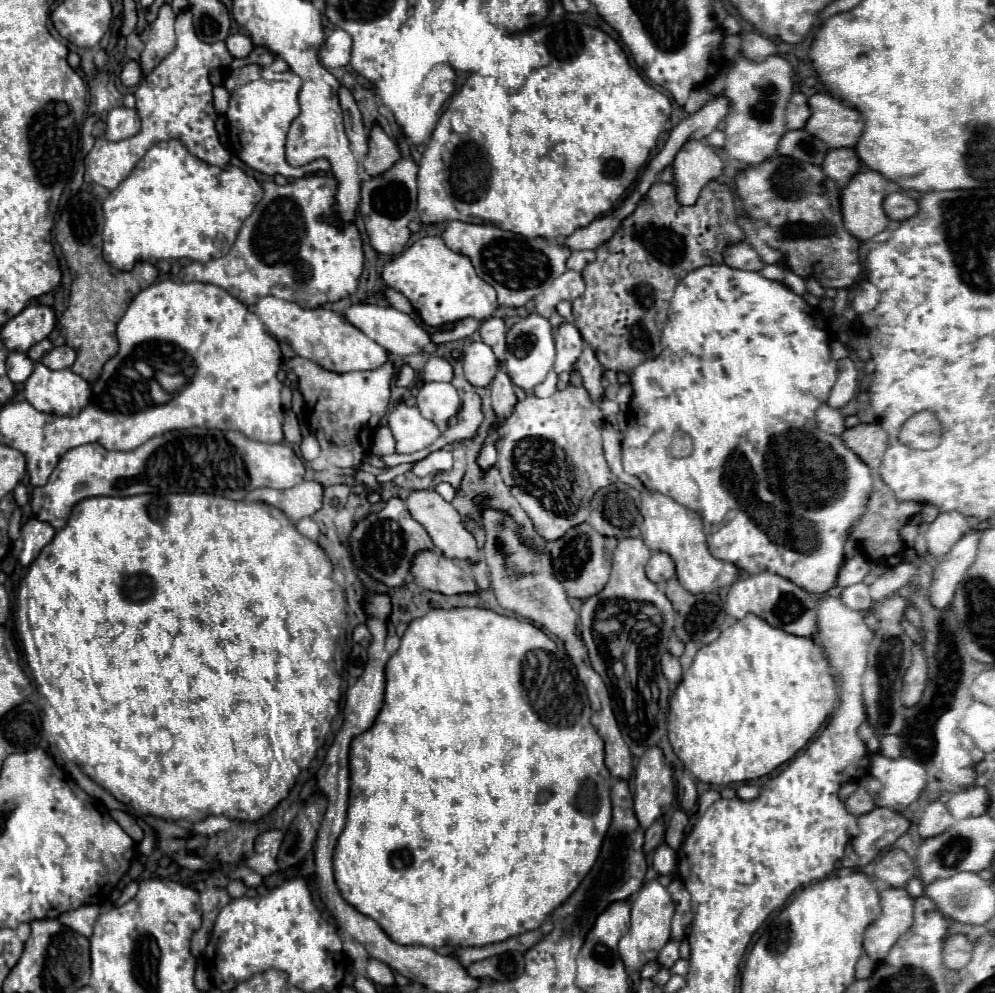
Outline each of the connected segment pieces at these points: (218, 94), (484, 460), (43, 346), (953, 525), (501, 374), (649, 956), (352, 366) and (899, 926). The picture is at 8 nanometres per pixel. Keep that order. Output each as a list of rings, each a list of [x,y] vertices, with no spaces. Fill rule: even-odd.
[[[216,85],[214,87],[214,109],[218,113],[226,113],[228,109],[228,99],[230,99],[230,93],[224,85]]]
[[[490,431],[490,433],[488,433],[488,437],[486,437],[486,441],[484,441],[484,447],[482,447],[482,451],[480,451],[480,457],[478,457],[480,467],[488,469],[488,467],[492,467],[492,465],[498,461],[498,453],[496,453],[496,449],[494,449],[494,443],[496,443],[498,439],[500,439],[500,437],[498,437],[496,431]]]
[[[44,339],[44,341],[40,341],[40,343],[36,343],[30,351],[28,351],[28,357],[32,359],[32,361],[40,361],[48,351],[52,349],[52,343],[48,341],[48,339]]]
[[[948,511],[948,513],[940,513],[926,529],[924,537],[928,543],[928,553],[934,557],[942,557],[946,555],[952,545],[970,531],[968,521],[964,515],[960,515],[958,511]]]
[[[498,371],[494,381],[490,383],[492,389],[492,407],[496,417],[502,421],[512,413],[512,407],[516,403],[516,395],[514,395],[514,385],[510,381],[510,377],[506,375],[506,371]]]
[[[658,881],[644,883],[644,887],[636,893],[636,897],[632,901],[630,929],[620,939],[620,957],[622,957],[622,963],[624,963],[628,973],[640,971],[644,963],[658,957],[660,949],[670,939],[670,919],[672,919],[672,915],[674,915],[674,903],[672,903],[668,891]]]
[[[268,295],[258,299],[258,303],[254,305],[254,313],[260,317],[268,333],[288,343],[298,357],[312,359],[314,363],[318,363],[320,367],[328,371],[340,371],[340,373],[368,371],[368,369],[380,367],[388,359],[388,353],[384,347],[368,339],[360,329],[350,325],[340,313],[334,313],[330,309],[324,309],[324,307],[306,309],[306,307],[300,307],[298,303]]]
[[[888,887],[880,893],[882,913],[864,933],[864,951],[872,961],[882,961],[900,935],[912,925],[914,899],[906,889]]]

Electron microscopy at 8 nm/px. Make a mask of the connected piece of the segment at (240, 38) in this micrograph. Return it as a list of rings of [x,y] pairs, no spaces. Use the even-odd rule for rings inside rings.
[[[236,33],[236,35],[230,35],[226,39],[226,47],[228,47],[228,51],[230,51],[232,57],[246,57],[252,51],[254,45],[252,45],[252,39],[248,35]]]

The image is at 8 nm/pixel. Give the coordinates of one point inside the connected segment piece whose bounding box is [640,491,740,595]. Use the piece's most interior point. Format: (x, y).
(668, 526)

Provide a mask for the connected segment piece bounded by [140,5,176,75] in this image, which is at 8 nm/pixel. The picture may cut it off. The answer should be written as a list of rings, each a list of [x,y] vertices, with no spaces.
[[[170,5],[160,7],[158,17],[152,23],[152,33],[144,45],[144,51],[140,53],[140,67],[144,75],[152,73],[162,63],[162,59],[174,51],[176,47],[174,17],[176,13],[172,11]]]

